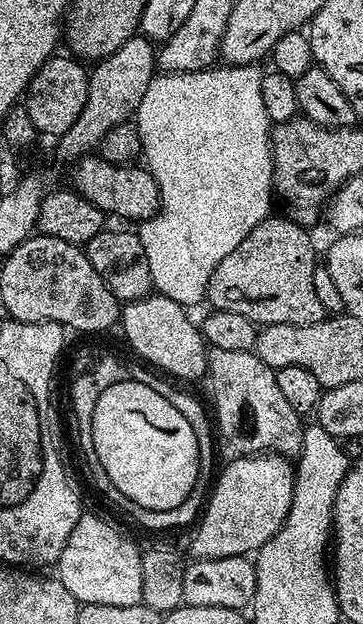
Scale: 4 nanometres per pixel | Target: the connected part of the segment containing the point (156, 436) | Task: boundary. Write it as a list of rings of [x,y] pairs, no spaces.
[[[133,378],[122,379],[109,386],[96,401],[92,415],[92,442],[104,474],[112,480],[120,494],[132,503],[148,510],[172,510],[192,494],[192,486],[198,480],[198,450],[196,434],[184,414],[180,414],[165,397],[165,391],[157,392],[152,386]]]

